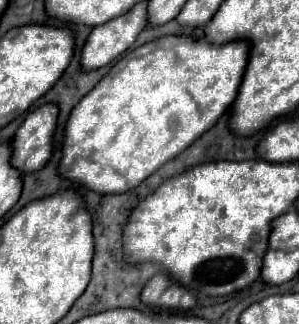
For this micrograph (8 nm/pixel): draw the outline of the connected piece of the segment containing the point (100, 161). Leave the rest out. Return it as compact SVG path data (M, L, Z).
M165 35L119 59L111 71L77 103L65 125L61 175L97 193L125 193L175 159L231 107L245 73L251 43L245 39L213 45L187 35Z

